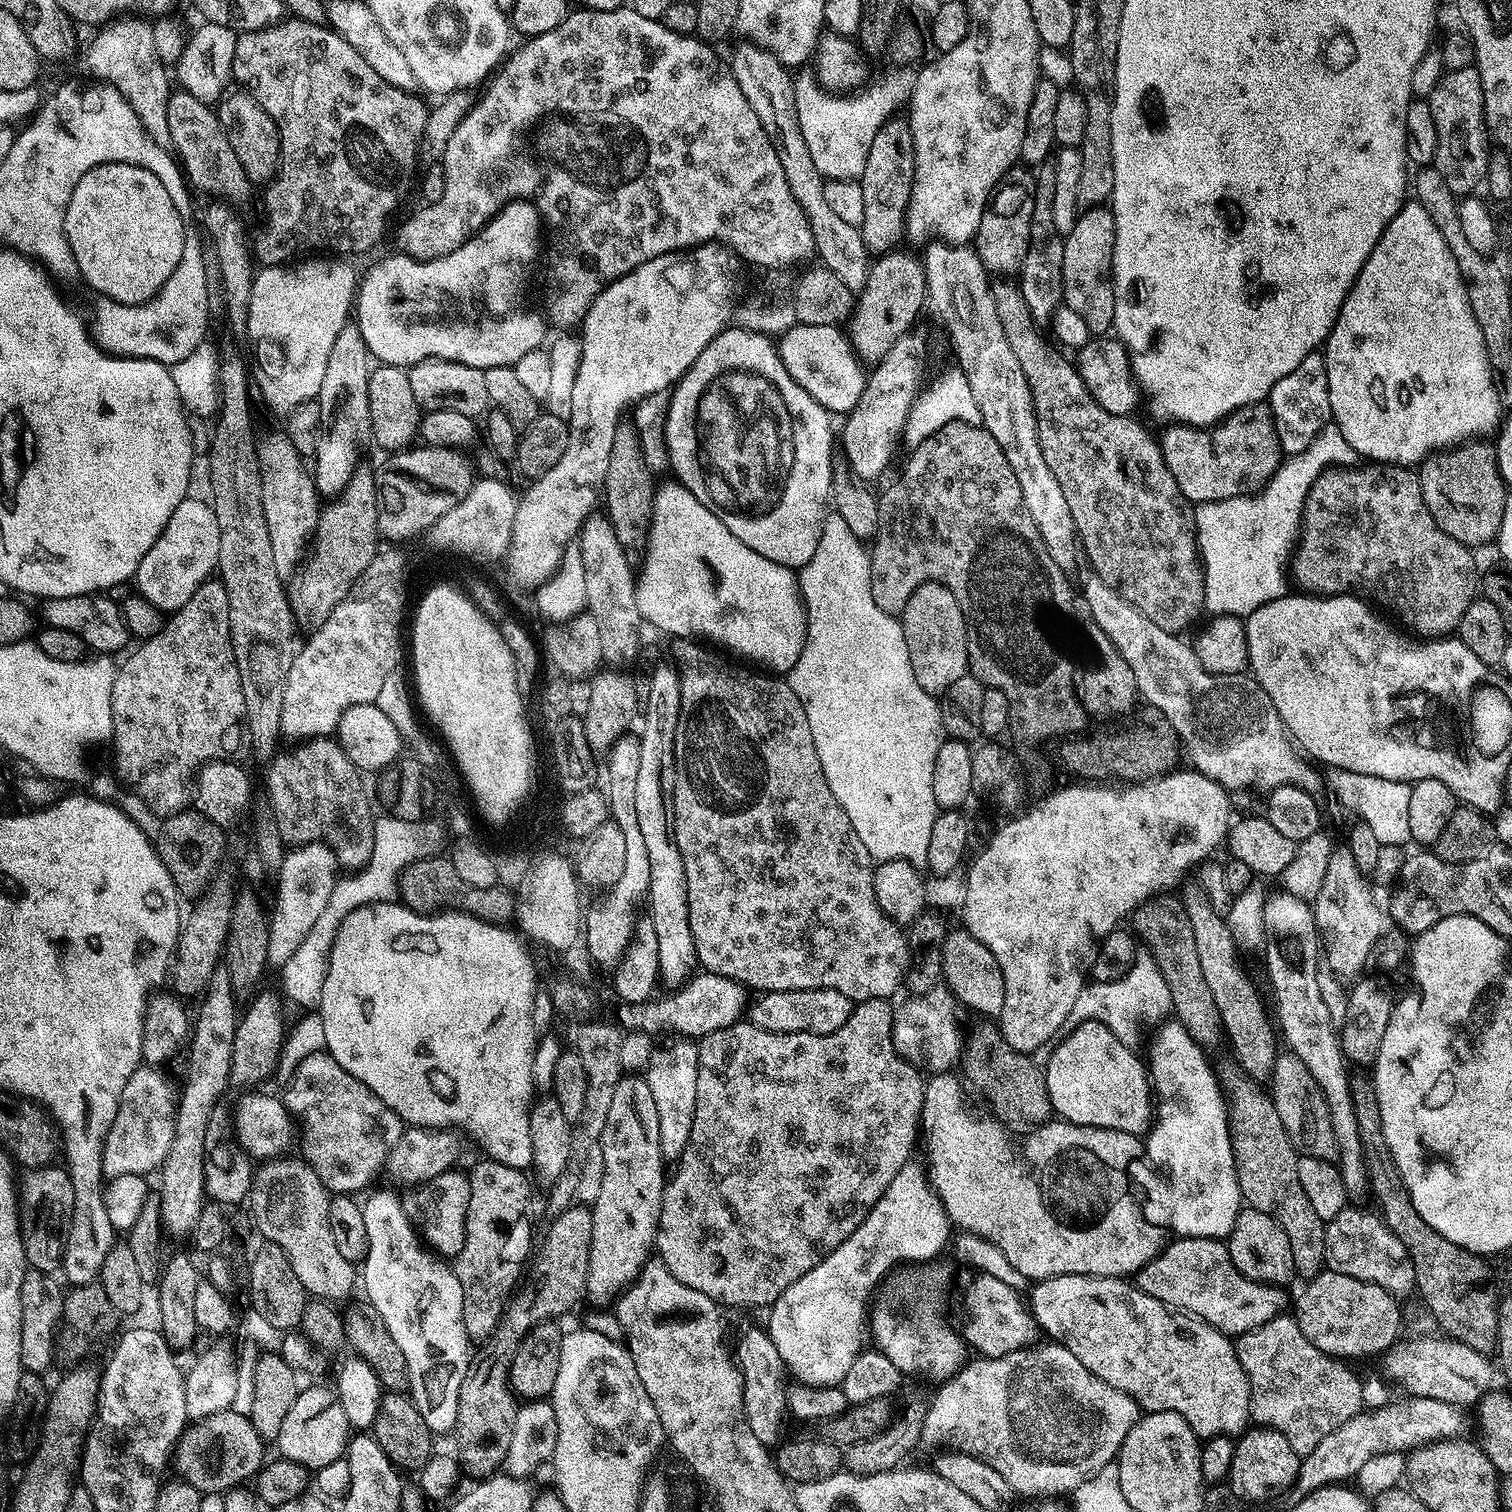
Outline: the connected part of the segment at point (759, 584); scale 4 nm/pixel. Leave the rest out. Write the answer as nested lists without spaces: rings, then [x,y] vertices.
[[[679,482],[671,483],[664,484],[661,488],[659,485],[652,497],[652,512],[646,531],[648,545],[644,548],[644,565],[641,568],[639,565],[638,575],[636,576],[636,605],[640,611],[641,621],[645,625],[653,624],[660,632],[669,632],[669,637],[672,638],[713,640],[713,642],[708,642],[711,642],[713,645],[721,644],[721,646],[716,646],[719,646],[721,649],[729,648],[730,651],[737,652],[738,655],[745,656],[748,660],[753,660],[753,662],[748,661],[753,665],[763,666],[776,674],[788,673],[794,666],[794,662],[798,662],[798,658],[802,654],[802,646],[808,637],[808,611],[804,609],[804,597],[800,594],[800,581],[797,573],[778,562],[770,562],[770,558],[762,558],[762,554],[750,550],[750,546],[746,546],[746,542],[738,542],[738,538],[734,538],[734,534],[730,534],[730,530],[726,530],[723,522],[713,512],[706,510],[706,506],[702,506],[702,502],[698,502],[698,498],[694,498],[694,494],[690,494],[688,488],[685,488]]]

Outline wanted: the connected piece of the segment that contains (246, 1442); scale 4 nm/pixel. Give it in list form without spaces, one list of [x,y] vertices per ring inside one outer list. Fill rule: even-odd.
[[[229,1407],[208,1417],[193,1419],[185,1427],[174,1445],[174,1468],[176,1464],[176,1472],[180,1475],[177,1477],[183,1483],[194,1486],[202,1494],[225,1493],[255,1477],[266,1460],[264,1448],[266,1442],[260,1437],[258,1430],[254,1430],[251,1419]]]

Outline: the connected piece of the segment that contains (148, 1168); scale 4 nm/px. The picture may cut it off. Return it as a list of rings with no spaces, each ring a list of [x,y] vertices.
[[[148,1067],[152,1068],[136,1068],[122,1090],[118,1114],[114,1114],[114,1122],[104,1139],[102,1166],[105,1177],[155,1173],[166,1158],[166,1150],[170,1150],[170,1142],[174,1142],[177,1105],[174,1092],[172,1096],[167,1078],[156,1069],[159,1067]]]

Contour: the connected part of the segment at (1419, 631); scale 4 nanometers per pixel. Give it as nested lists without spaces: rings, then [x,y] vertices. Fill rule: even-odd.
[[[1360,462],[1355,466],[1325,468],[1324,472],[1314,482],[1314,486],[1310,486],[1310,490],[1306,494],[1304,513],[1300,516],[1298,543],[1290,556],[1290,576],[1291,579],[1292,576],[1296,579],[1296,584],[1300,587],[1297,589],[1303,590],[1305,593],[1318,596],[1339,596],[1351,593],[1351,595],[1365,602],[1371,602],[1373,605],[1381,604],[1382,607],[1389,608],[1405,624],[1405,626],[1403,625],[1405,629],[1413,628],[1413,630],[1408,630],[1415,633],[1417,637],[1444,638],[1459,629],[1462,614],[1466,614],[1466,610],[1478,596],[1478,572],[1476,576],[1476,564],[1472,561],[1471,555],[1473,556],[1473,553],[1468,545],[1460,544],[1454,538],[1450,538],[1450,534],[1446,534],[1440,529],[1438,522],[1434,522],[1434,518],[1428,512],[1428,507],[1422,498],[1419,475],[1411,467],[1379,462]]]

